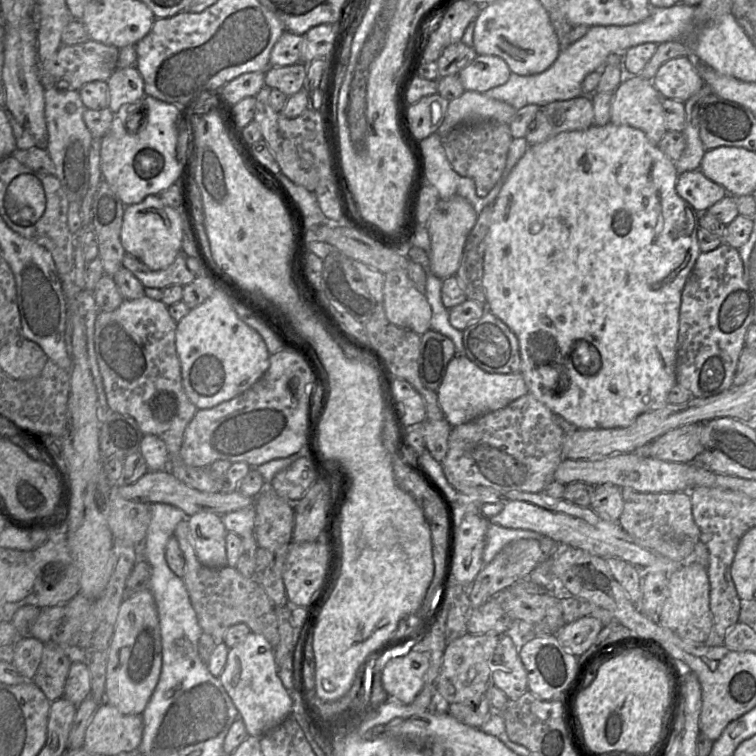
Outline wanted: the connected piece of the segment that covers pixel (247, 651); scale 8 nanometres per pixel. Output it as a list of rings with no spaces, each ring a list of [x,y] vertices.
[[[251,632],[230,648],[219,679],[237,708],[249,736],[262,737],[292,715],[293,699],[277,674],[273,647],[261,634]]]

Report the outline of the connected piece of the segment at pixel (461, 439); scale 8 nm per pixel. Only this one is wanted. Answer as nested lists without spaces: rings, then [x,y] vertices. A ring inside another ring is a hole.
[[[532,394],[514,400],[506,407],[452,427],[448,451],[442,468],[448,482],[458,491],[490,487],[500,491],[542,493],[554,481],[554,472],[562,462],[561,450],[565,432],[554,420],[554,413]]]

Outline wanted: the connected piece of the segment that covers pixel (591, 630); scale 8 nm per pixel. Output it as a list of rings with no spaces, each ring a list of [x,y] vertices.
[[[582,617],[563,626],[555,636],[566,650],[579,657],[591,647],[603,627],[597,618]]]

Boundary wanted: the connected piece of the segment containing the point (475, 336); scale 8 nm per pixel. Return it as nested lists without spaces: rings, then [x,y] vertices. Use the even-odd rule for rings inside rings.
[[[486,310],[476,322],[472,322],[463,333],[465,356],[488,373],[520,373],[521,357],[518,339],[510,328],[498,317]]]

